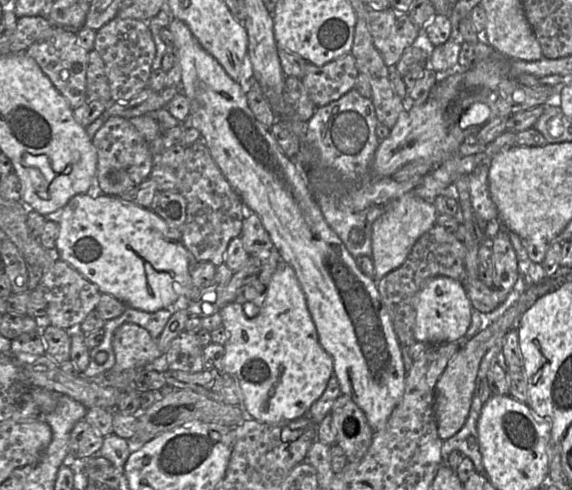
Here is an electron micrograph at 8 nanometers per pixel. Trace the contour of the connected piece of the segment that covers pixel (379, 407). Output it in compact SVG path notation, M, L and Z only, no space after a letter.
M171 18L168 29L174 36L176 60L182 69L182 86L189 100L190 114L219 169L239 195L246 210L256 213L268 232L282 260L290 264L305 294L319 342L332 356L333 371L341 393L346 394L365 413L374 432L383 429L405 392L406 371L401 345L388 310L377 289L377 281L363 274L356 258L326 222L309 185L309 174L299 160L289 158L280 148L270 129L262 125L249 108L245 90L226 73L182 21Z

